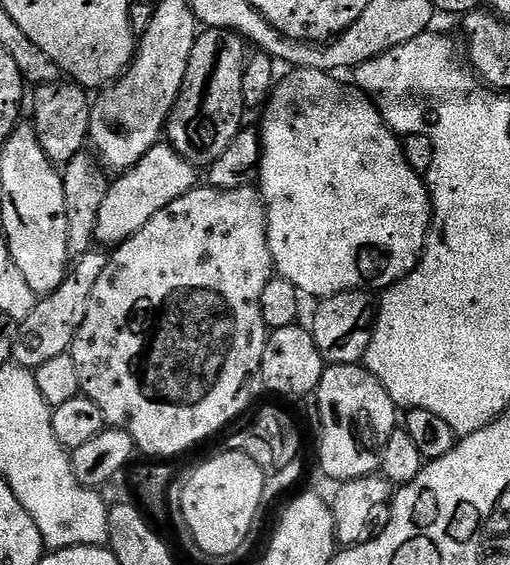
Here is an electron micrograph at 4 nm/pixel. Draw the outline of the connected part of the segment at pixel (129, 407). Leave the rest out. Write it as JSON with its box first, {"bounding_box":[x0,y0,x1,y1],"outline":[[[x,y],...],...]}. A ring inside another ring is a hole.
{"bounding_box":[70,186,274,458],"outline":[[[197,186],[197,187],[194,187],[194,188],[191,188],[191,190],[189,190],[189,192],[187,192],[187,193],[186,193],[186,194],[182,194],[182,195],[181,195],[181,196],[179,196],[179,198],[178,198],[178,199],[176,199],[176,200],[175,200],[175,201],[174,201],[174,202],[170,202],[170,206],[166,206],[166,210],[158,210],[158,214],[154,214],[154,218],[150,218],[150,222],[146,222],[146,226],[142,226],[142,230],[138,230],[138,234],[134,234],[134,235],[133,235],[133,236],[132,236],[132,237],[131,237],[131,238],[130,238],[130,239],[128,239],[128,240],[125,240],[125,241],[124,241],[124,243],[123,243],[123,244],[121,244],[121,245],[119,245],[119,247],[117,247],[117,248],[116,248],[116,249],[115,249],[115,251],[113,251],[113,252],[112,252],[112,253],[111,253],[111,255],[109,255],[109,257],[108,257],[108,261],[107,261],[107,262],[106,262],[106,270],[102,270],[102,274],[101,274],[101,276],[100,276],[100,277],[99,277],[99,278],[98,278],[98,283],[96,283],[96,285],[94,285],[94,294],[90,294],[90,306],[86,306],[86,319],[85,319],[85,320],[83,320],[83,321],[82,321],[82,326],[81,326],[81,327],[80,327],[80,329],[79,329],[79,330],[78,330],[78,334],[77,334],[77,335],[76,335],[76,337],[75,337],[75,338],[74,338],[74,342],[73,342],[73,343],[72,343],[72,347],[71,347],[71,349],[70,349],[70,354],[71,354],[71,356],[72,356],[72,357],[73,357],[73,358],[74,358],[74,366],[78,366],[78,382],[79,382],[79,383],[80,383],[80,390],[81,390],[81,393],[82,393],[82,394],[83,394],[83,395],[84,395],[84,396],[85,396],[85,397],[86,397],[86,398],[90,398],[90,402],[94,402],[94,406],[98,406],[98,410],[102,410],[102,418],[103,418],[103,419],[104,419],[104,423],[105,423],[105,425],[108,425],[108,426],[111,426],[111,427],[114,427],[114,428],[121,428],[121,429],[122,429],[122,430],[123,430],[123,432],[125,432],[125,433],[126,433],[126,434],[130,434],[130,438],[131,438],[131,439],[132,439],[132,440],[133,440],[133,441],[134,441],[134,443],[135,443],[135,444],[136,444],[136,447],[137,447],[137,449],[139,449],[139,451],[140,451],[140,452],[141,452],[141,453],[142,453],[142,452],[143,452],[143,451],[144,451],[144,452],[145,452],[145,454],[146,454],[146,455],[145,455],[145,457],[148,457],[148,458],[173,458],[173,457],[172,457],[172,456],[180,456],[180,455],[182,455],[182,454],[183,454],[183,452],[184,452],[184,451],[186,451],[186,450],[187,450],[187,448],[192,448],[192,447],[194,447],[194,446],[195,446],[195,444],[200,444],[200,443],[202,443],[202,442],[203,442],[203,440],[204,440],[204,439],[206,439],[206,438],[207,438],[207,436],[212,436],[212,435],[214,435],[214,434],[215,434],[215,432],[220,432],[220,431],[222,431],[222,430],[223,430],[223,428],[224,428],[224,427],[226,427],[226,426],[227,426],[227,424],[228,424],[228,423],[230,423],[230,422],[231,422],[231,420],[232,420],[232,419],[234,419],[234,418],[235,418],[235,416],[236,416],[236,415],[238,415],[238,414],[239,414],[239,412],[240,412],[240,395],[242,395],[242,394],[243,394],[243,392],[244,392],[244,387],[246,387],[246,386],[247,386],[247,384],[248,384],[248,379],[250,379],[250,378],[251,378],[251,376],[252,376],[252,379],[253,379],[253,377],[255,377],[255,376],[256,376],[256,375],[257,375],[257,373],[259,373],[259,370],[260,370],[260,363],[261,363],[261,362],[262,362],[262,350],[263,350],[263,349],[264,349],[264,347],[265,347],[265,346],[266,346],[266,342],[267,342],[267,341],[268,341],[268,333],[269,333],[269,331],[270,331],[270,330],[269,330],[269,329],[268,329],[268,328],[267,328],[267,327],[266,327],[266,325],[265,325],[265,324],[264,324],[264,319],[263,319],[263,318],[262,318],[262,310],[261,310],[261,309],[260,309],[260,299],[261,299],[261,298],[262,298],[262,290],[266,290],[266,282],[270,282],[270,281],[271,281],[271,280],[272,280],[272,277],[273,277],[273,275],[274,275],[274,265],[273,265],[273,263],[272,263],[272,255],[271,255],[271,254],[270,254],[270,246],[269,246],[269,245],[268,245],[268,215],[267,215],[267,214],[266,214],[266,210],[265,210],[265,209],[264,209],[264,200],[263,200],[263,198],[262,198],[262,197],[260,197],[260,193],[259,193],[259,191],[257,191],[257,189],[256,189],[256,188],[255,188],[255,187],[252,187],[252,186],[249,186],[249,187],[246,187],[246,188],[239,188],[239,189],[238,189],[238,190],[218,190],[218,189],[217,189],[217,188],[209,188],[209,187],[207,187],[207,186]]]}

